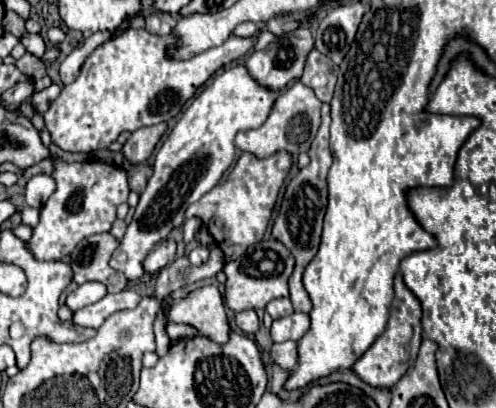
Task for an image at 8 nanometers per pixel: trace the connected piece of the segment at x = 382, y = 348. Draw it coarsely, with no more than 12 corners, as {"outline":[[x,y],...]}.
{"outline":[[394,278],[388,328],[352,368],[390,390],[414,364],[420,302]]}

